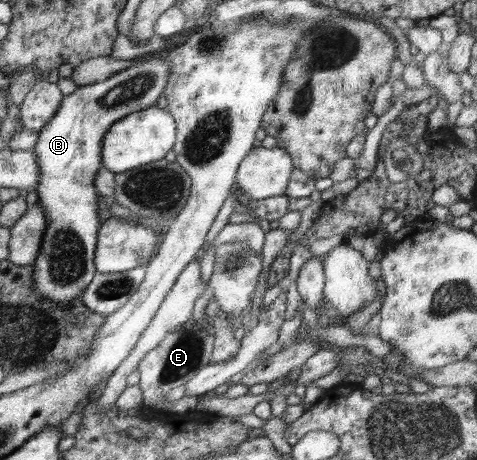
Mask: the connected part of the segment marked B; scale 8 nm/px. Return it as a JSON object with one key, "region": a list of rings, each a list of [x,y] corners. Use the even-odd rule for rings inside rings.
{"region":[[[165,53],[137,59],[136,64],[130,64],[119,74],[92,85],[78,86],[73,93],[64,96],[56,114],[46,122],[38,134],[38,140],[32,149],[40,169],[40,182],[36,186],[37,203],[46,211],[48,225],[37,261],[33,264],[33,285],[42,297],[46,297],[48,301],[60,303],[62,309],[70,309],[70,303],[87,289],[97,273],[97,269],[94,269],[96,261],[94,247],[97,246],[96,235],[101,227],[100,217],[98,217],[100,201],[94,189],[94,177],[104,165],[101,157],[104,152],[106,132],[109,131],[110,125],[114,125],[116,121],[124,119],[130,113],[156,105],[158,97],[165,92],[169,75],[170,64],[166,61]]]}

